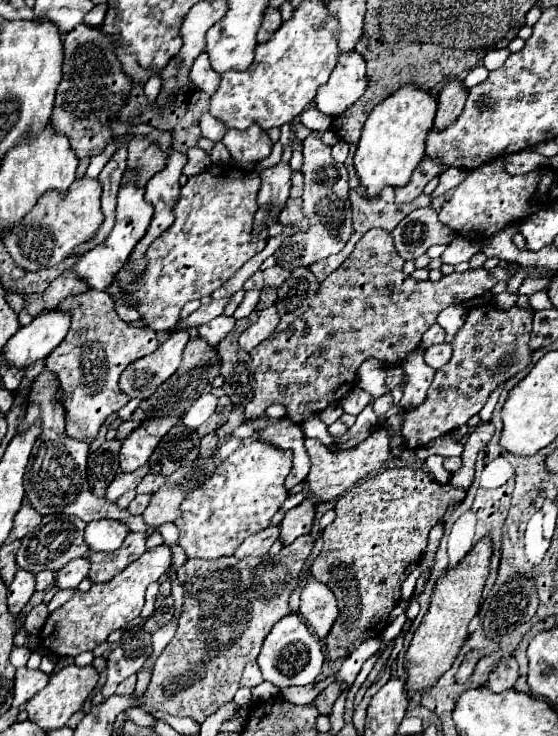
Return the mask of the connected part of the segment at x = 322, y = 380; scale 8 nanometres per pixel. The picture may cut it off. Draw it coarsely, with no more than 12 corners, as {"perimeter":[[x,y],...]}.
{"perimeter":[[371,228],[301,320],[251,352],[255,400],[295,424],[367,358],[399,366],[443,308],[515,272],[403,274]]}

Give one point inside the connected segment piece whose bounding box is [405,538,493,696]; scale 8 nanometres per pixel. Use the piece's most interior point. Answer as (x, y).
(436, 643)

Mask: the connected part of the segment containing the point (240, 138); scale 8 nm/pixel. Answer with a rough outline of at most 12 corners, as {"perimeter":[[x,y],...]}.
{"perimeter":[[257,128],[227,130],[223,144],[235,164],[265,160],[273,146]]}

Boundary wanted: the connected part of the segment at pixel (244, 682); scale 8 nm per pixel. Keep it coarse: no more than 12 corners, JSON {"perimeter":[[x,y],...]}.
{"perimeter":[[255,662],[245,666],[241,686],[255,688],[263,682]]}

